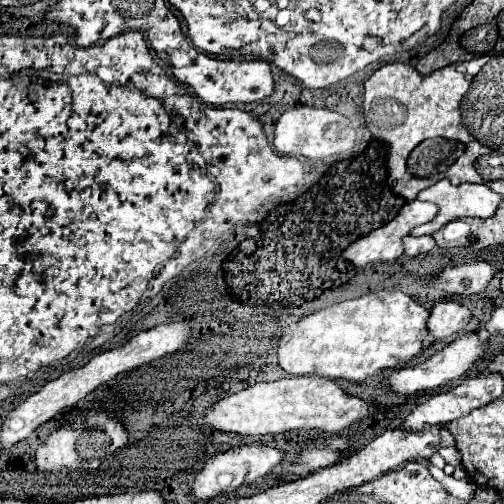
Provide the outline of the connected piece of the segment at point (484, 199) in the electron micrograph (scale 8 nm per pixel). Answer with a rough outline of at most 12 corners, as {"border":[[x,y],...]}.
{"border":[[438,180],[418,194],[438,206],[410,236],[434,234],[450,220],[494,216],[502,196],[482,184]]}

